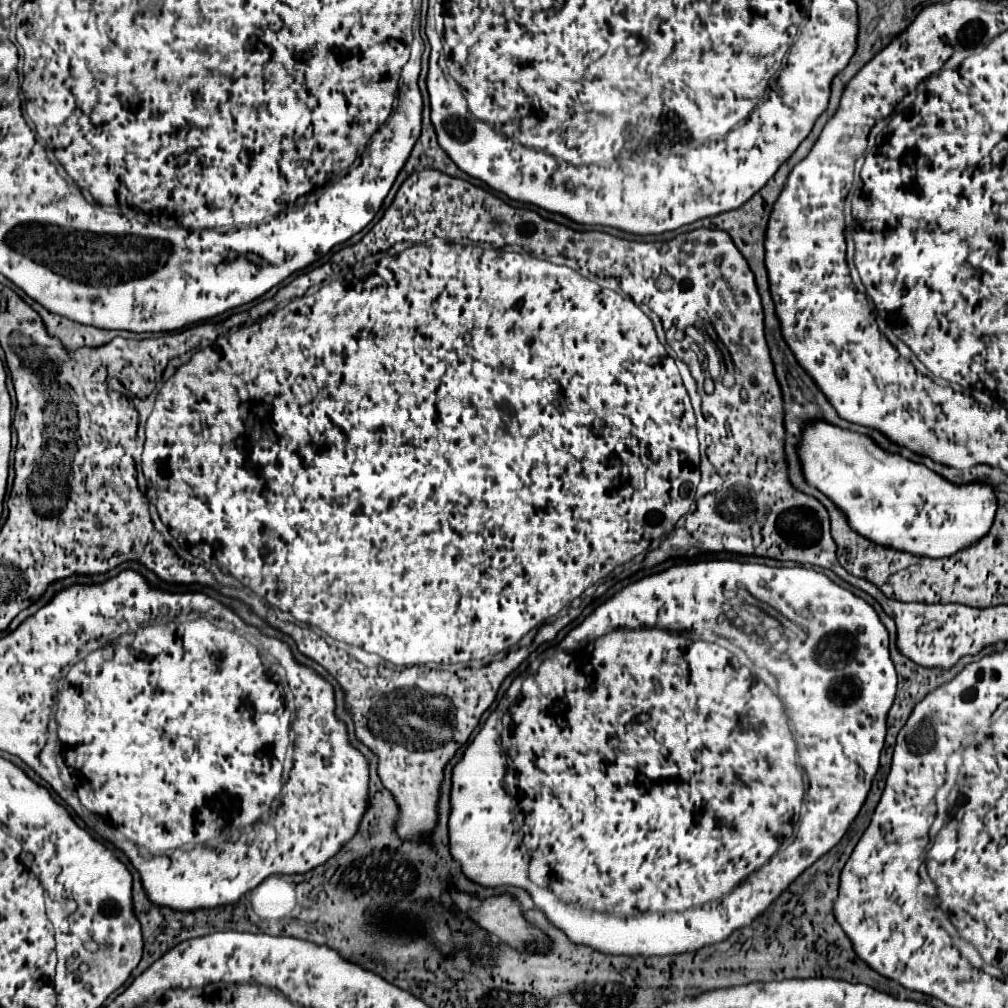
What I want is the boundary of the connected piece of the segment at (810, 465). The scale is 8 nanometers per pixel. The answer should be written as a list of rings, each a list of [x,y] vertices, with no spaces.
[[[810,423],[804,427],[798,453],[808,485],[816,485],[830,497],[844,511],[854,531],[880,545],[936,559],[954,555],[992,527],[996,513],[992,489],[952,485],[924,465],[882,451],[866,435],[826,423]]]

